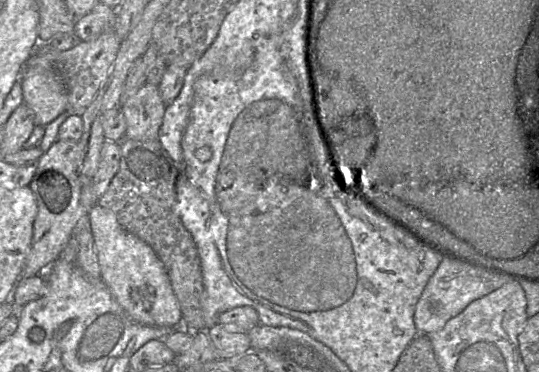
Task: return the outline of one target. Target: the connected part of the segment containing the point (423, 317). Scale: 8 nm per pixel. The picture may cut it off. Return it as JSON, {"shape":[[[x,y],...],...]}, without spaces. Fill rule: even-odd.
{"shape":[[[443,254],[439,266],[427,282],[415,306],[414,324],[418,333],[429,334],[442,329],[452,317],[459,314],[472,301],[514,278],[510,274],[473,265],[452,255]]]}

